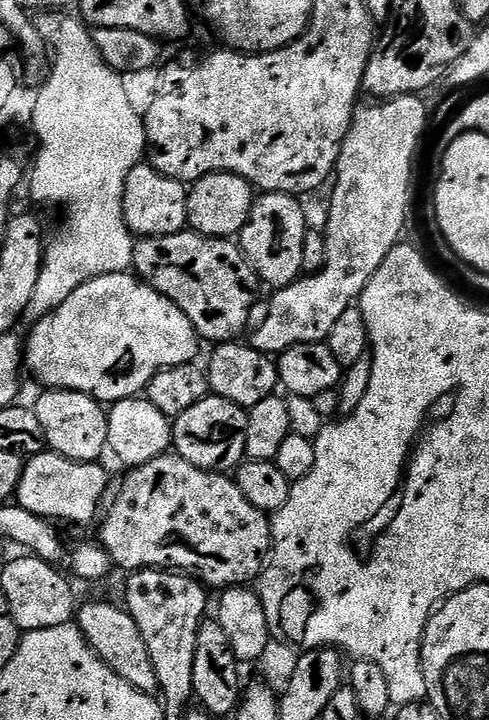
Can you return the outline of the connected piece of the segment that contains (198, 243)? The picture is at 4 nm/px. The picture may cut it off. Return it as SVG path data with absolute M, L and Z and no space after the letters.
M185 230L169 236L146 236L135 241L132 250L132 262L135 275L149 284L158 294L170 298L190 318L201 341L232 342L244 332L248 319L252 316L252 307L256 304L256 291L262 288L256 272L248 265L248 259L240 251L239 243L219 236L202 236L198 232Z

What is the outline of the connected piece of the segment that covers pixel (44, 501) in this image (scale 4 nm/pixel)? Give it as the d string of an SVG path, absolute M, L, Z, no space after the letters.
M51 450L27 457L22 478L16 487L15 503L30 510L30 514L38 514L53 522L69 520L72 524L88 524L92 519L95 521L109 495L108 472L102 465L100 462L71 460Z

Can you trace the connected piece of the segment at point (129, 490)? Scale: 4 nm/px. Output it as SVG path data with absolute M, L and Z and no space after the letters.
M175 454L153 456L145 459L143 463L144 465L141 468L136 468L133 472L125 474L124 481L121 482L120 489L116 492L116 497L114 497L115 492L111 497L111 500L113 499L112 505L110 505L110 500L102 519L99 521L99 524L101 524L98 543L108 551L113 565L117 569L128 568L127 571L129 573L137 572L140 569L179 570L181 573L191 574L201 584L212 590L213 588L216 588L215 590L223 590L226 588L239 588L241 586L251 585L259 577L260 573L264 571L266 561L272 551L272 521L269 513L258 510L258 506L254 506L254 502L250 502L250 498L246 498L246 494L242 494L242 490L238 490L236 481L231 475L223 472L202 470L198 466L186 462L186 458Z

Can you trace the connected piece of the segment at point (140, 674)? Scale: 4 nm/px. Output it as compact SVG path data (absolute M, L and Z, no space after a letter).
M92 600L89 604L81 603L74 617L75 623L80 625L86 642L130 686L149 694L160 692L158 676L151 662L150 651L147 649L146 641L142 638L142 632L138 624L128 612L128 609L119 604L107 604L104 600Z

